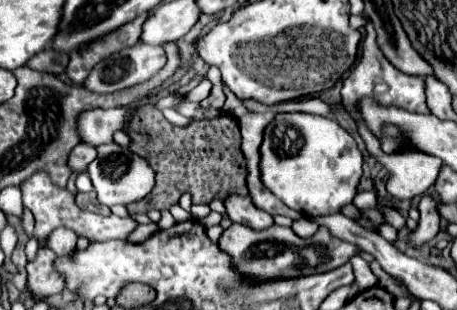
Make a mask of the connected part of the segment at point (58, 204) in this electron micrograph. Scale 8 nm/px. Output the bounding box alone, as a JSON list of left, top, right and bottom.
[20,171,136,247]

